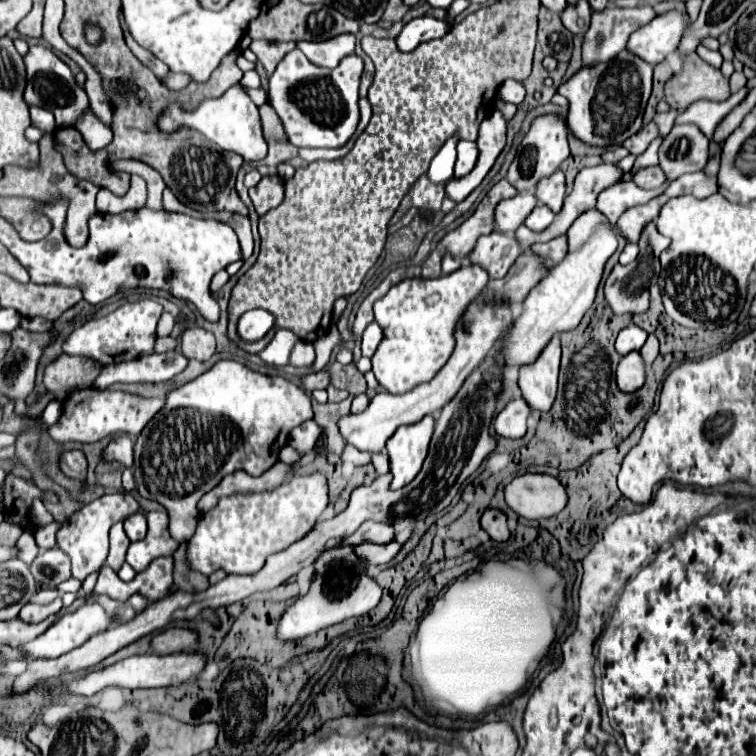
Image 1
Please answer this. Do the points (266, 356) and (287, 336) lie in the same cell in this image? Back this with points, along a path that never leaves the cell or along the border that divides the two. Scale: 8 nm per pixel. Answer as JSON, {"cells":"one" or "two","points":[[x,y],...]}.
{"cells":"one","points":[[278,349]]}

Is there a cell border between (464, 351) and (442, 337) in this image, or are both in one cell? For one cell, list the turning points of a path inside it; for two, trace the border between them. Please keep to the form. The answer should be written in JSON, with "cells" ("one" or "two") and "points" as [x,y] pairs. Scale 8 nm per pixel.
{"cells":"two","points":[[416,385],[432,380],[448,362],[455,347],[453,328],[455,328],[456,321],[459,319],[461,312],[464,312],[465,308],[478,295]]}

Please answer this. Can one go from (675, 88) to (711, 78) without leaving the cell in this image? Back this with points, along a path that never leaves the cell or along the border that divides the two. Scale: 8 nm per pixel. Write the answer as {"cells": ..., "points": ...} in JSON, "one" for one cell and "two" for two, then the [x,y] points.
{"cells":"one","points":[[693,88]]}

